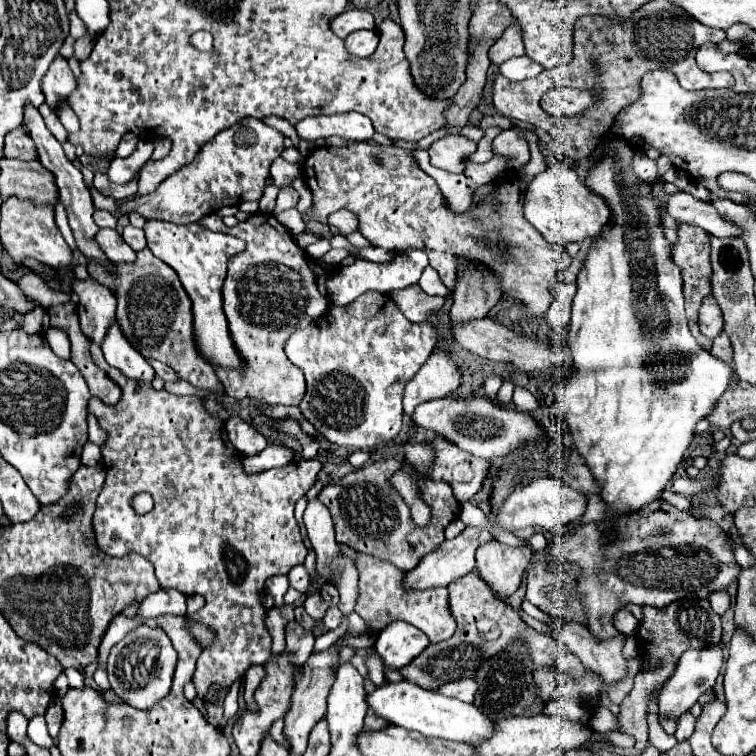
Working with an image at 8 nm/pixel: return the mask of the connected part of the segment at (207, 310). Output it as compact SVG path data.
M150 220L144 226L144 232L152 254L176 270L184 290L192 300L194 340L198 354L204 360L208 360L212 366L222 366L226 370L242 370L242 358L238 358L238 350L234 350L234 342L230 342L230 328L226 326L226 314L222 314L222 282L226 278L228 260L240 254L246 248L246 242L230 234L210 232L200 224L178 226L162 220Z

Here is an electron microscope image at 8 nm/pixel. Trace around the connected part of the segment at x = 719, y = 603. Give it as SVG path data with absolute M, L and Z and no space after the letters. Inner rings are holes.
M714 592L714 594L710 594L710 604L712 604L712 610L716 612L716 614L724 614L726 610L728 610L728 606L730 606L730 598L728 598L728 594L726 592Z

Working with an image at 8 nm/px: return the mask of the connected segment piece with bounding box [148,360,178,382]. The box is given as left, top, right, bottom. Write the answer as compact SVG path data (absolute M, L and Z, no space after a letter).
M148 360L148 362L150 362L150 366L154 368L154 372L156 372L156 378L162 378L164 382L176 382L176 380L178 380L176 372L174 372L170 366L166 366L166 364L158 362L158 360Z

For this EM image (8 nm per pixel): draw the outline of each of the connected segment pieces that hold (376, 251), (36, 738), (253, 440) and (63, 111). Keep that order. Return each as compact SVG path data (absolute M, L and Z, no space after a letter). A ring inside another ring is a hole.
M368 246L368 248L360 248L358 256L370 262L390 262L394 258L392 252L384 250L384 248L376 248L376 246Z
M34 716L28 724L28 738L34 742L34 744L40 744L44 748L50 748L54 744L54 740L50 738L48 730L46 730L46 722L44 722L44 716Z
M232 414L228 420L226 420L226 430L228 430L228 436L230 436L230 442L236 446L236 450L244 456L254 456L254 454L260 454L268 442L266 438L254 428L250 426L246 420L242 420L238 414Z
M60 98L58 103L58 108L56 108L56 114L60 119L61 123L69 133L74 133L80 130L80 123L78 117L73 113L72 109L65 105L67 104L63 98Z

